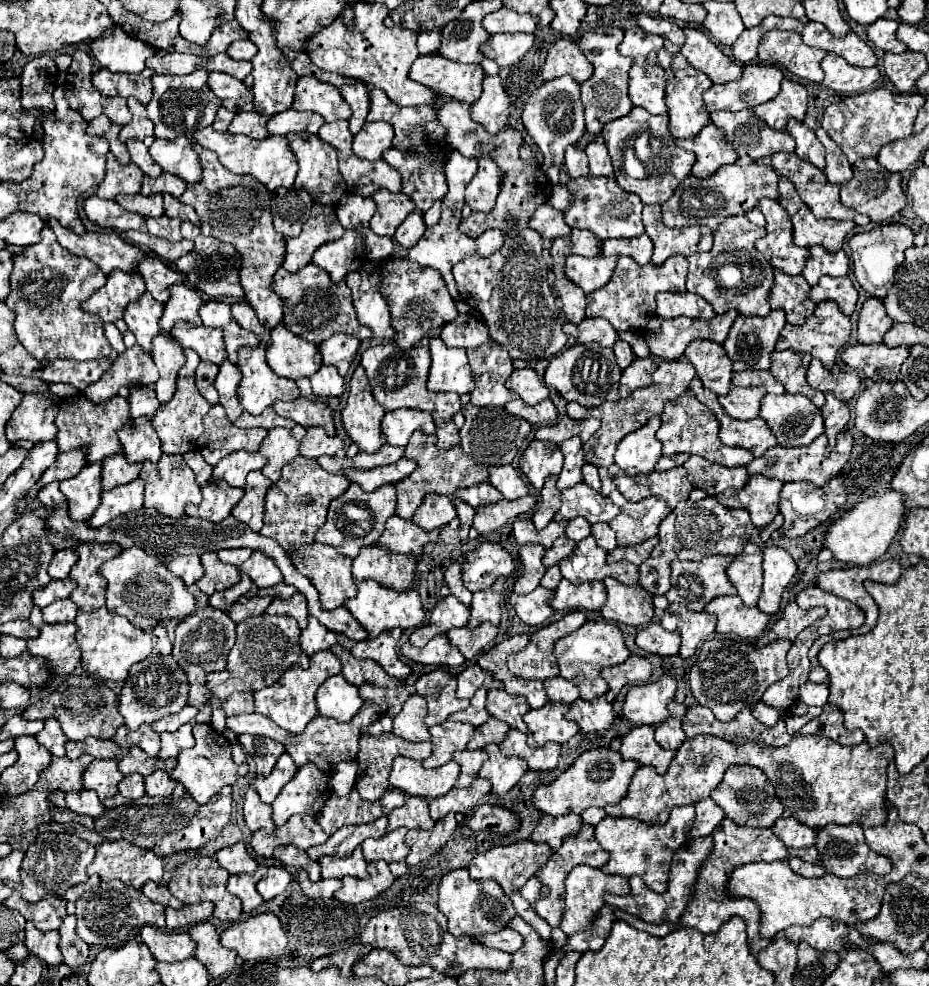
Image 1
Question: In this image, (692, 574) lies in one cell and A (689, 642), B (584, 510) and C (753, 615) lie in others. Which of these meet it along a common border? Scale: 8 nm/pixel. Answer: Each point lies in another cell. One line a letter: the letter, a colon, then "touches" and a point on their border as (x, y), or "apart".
A: touches (687, 607)
B: apart
C: touches (717, 597)

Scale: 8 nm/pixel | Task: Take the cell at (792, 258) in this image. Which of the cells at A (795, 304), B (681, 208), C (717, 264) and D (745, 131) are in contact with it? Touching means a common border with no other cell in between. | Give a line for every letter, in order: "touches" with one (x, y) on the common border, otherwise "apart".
A: touches (787, 272)
B: touches (766, 197)
C: touches (761, 252)
D: apart

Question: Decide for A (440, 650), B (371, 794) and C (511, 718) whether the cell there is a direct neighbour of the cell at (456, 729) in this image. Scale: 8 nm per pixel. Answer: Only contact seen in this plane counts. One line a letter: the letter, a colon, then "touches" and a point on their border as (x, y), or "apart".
A: apart
B: touches (430, 753)
C: apart

